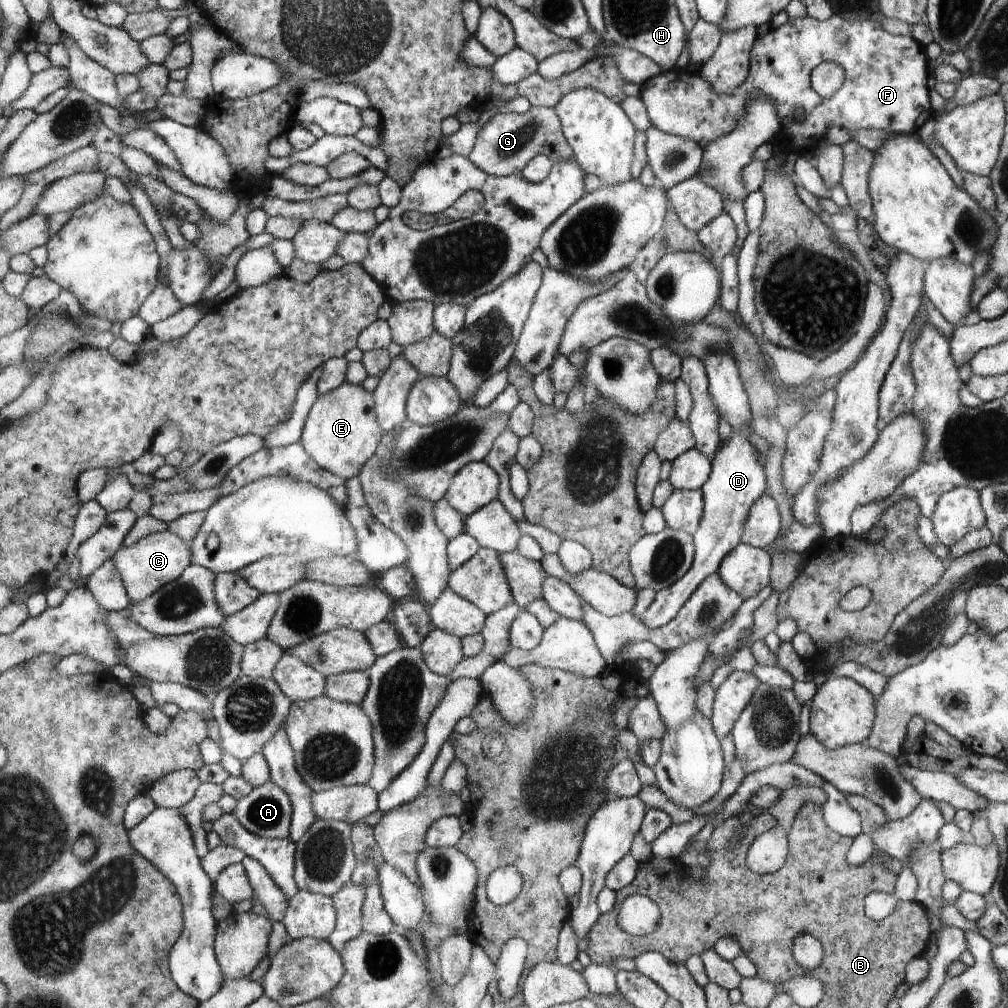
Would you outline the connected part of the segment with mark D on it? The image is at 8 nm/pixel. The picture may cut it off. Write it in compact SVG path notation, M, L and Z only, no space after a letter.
M731 430L729 437L714 452L710 460L709 476L700 488L704 500L704 518L692 534L694 555L689 572L673 586L660 590L651 608L638 616L649 631L659 630L675 620L697 587L708 576L716 573L721 560L740 543L749 507L759 496L765 494L766 478L763 468L757 462L757 451L748 440L750 433L750 430Z

